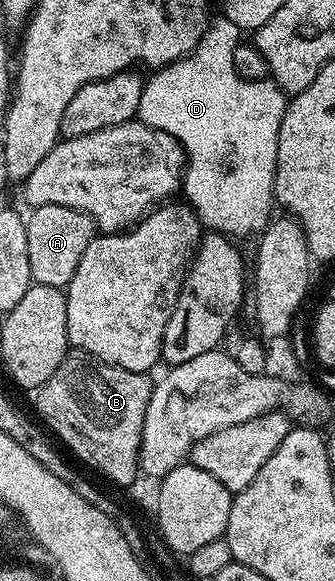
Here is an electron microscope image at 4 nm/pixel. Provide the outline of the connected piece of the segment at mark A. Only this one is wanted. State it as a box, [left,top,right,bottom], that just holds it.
[25,204,96,289]

